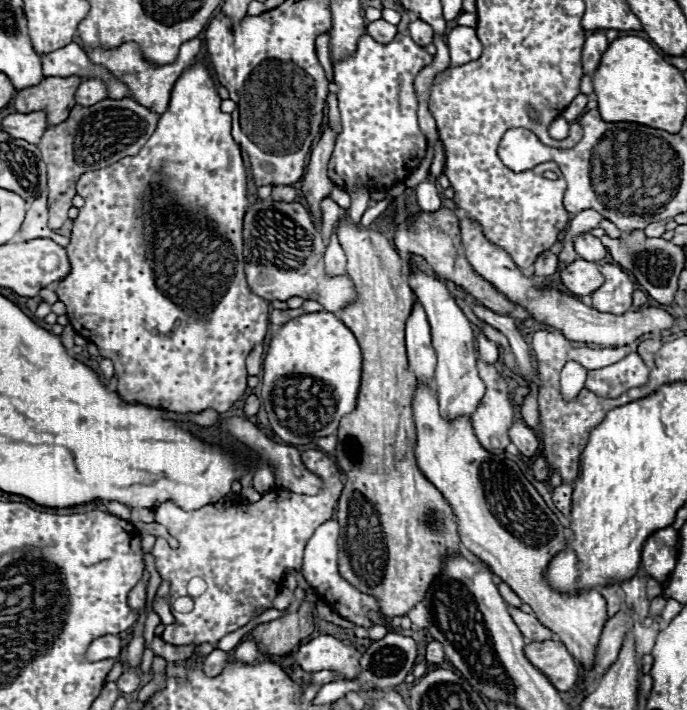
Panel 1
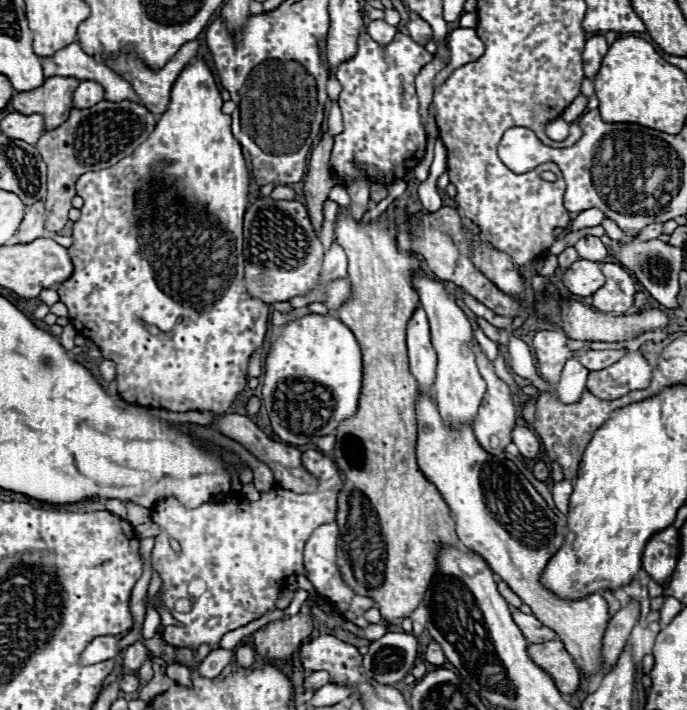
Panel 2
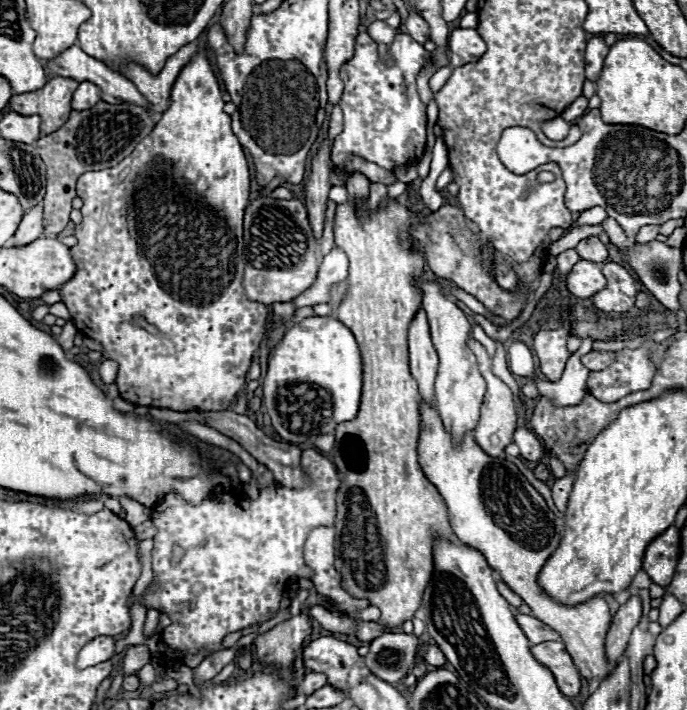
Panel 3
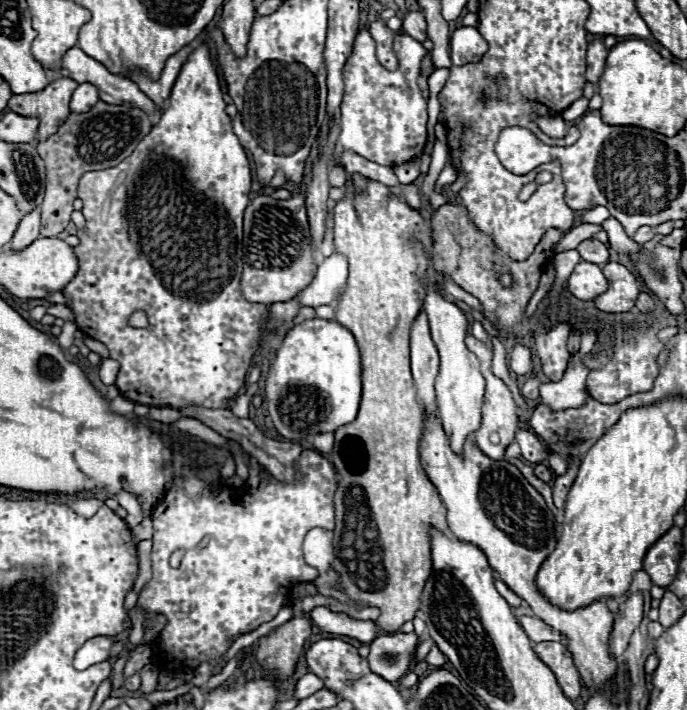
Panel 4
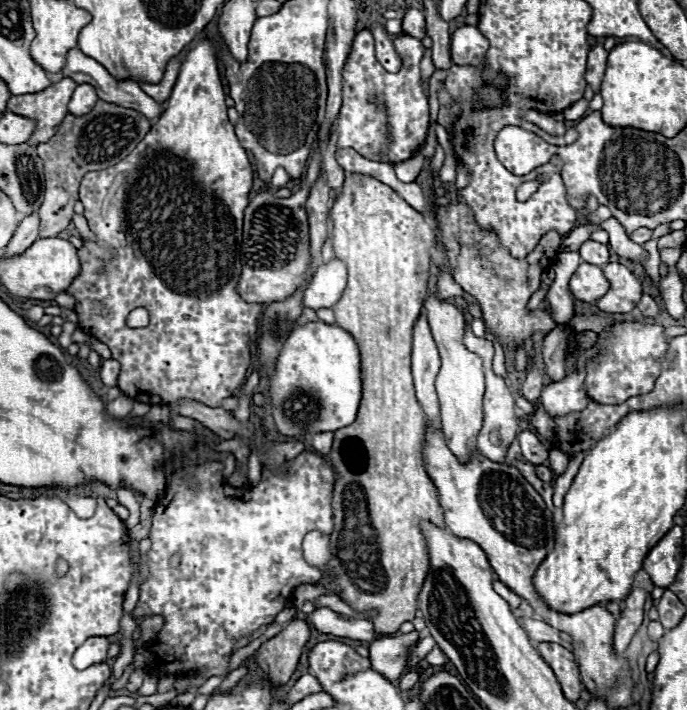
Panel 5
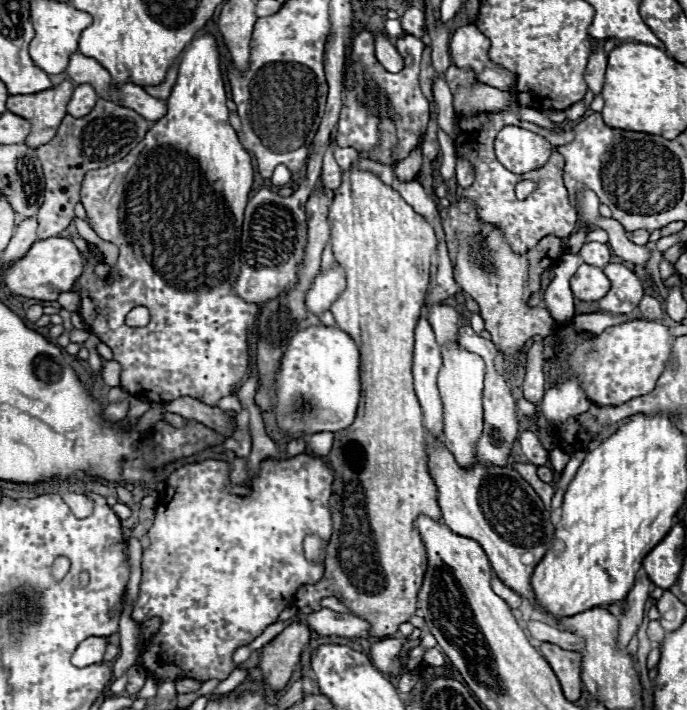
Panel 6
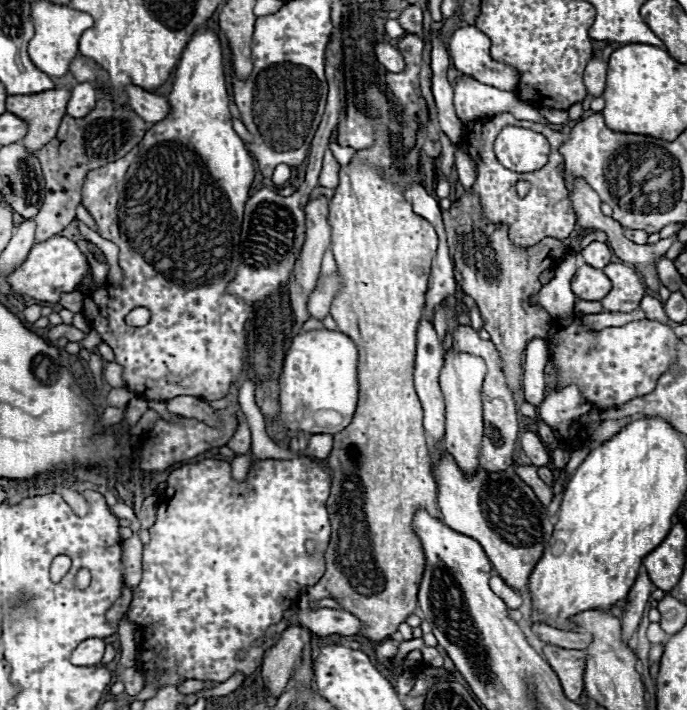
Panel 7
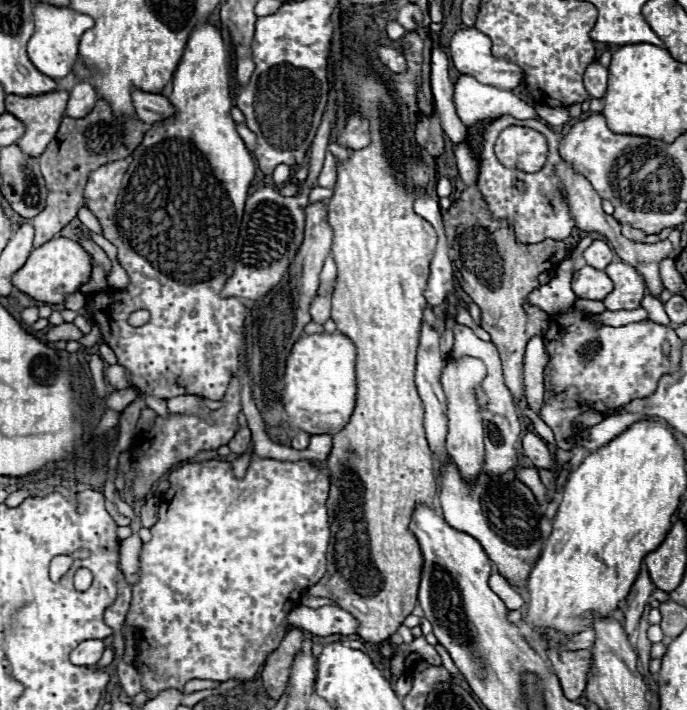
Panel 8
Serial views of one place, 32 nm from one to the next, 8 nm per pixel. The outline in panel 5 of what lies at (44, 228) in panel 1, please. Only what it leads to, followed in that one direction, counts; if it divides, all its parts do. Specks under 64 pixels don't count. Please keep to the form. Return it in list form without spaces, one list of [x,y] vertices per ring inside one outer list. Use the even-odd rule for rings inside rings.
[[[38,212],[26,216],[26,218],[20,222],[20,226],[16,228],[10,244],[6,246],[6,256],[22,254],[34,240],[38,240],[38,238],[40,238],[40,236],[38,236],[38,226],[40,226],[40,222],[38,222]]]

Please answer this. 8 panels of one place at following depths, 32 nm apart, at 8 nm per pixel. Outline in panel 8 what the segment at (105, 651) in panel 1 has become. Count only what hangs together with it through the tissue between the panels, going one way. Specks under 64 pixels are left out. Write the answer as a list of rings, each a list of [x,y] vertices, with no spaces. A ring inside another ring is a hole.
[[[86,640],[72,650],[70,662],[76,666],[94,666],[102,658],[102,652],[104,652],[102,640]]]

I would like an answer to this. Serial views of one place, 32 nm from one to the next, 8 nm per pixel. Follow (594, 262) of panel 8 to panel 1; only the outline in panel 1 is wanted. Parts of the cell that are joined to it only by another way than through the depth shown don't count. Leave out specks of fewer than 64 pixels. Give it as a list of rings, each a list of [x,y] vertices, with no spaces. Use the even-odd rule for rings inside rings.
[[[590,232],[586,234],[580,234],[576,240],[574,240],[574,250],[580,258],[586,258],[588,262],[600,262],[604,256],[606,256],[606,248],[604,244],[600,242],[600,238],[592,236]]]

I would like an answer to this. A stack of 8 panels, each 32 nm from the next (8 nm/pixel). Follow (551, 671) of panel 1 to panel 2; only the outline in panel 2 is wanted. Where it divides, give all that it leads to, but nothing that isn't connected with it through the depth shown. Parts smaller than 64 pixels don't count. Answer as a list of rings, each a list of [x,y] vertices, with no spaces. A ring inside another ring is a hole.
[[[558,640],[530,644],[528,654],[536,666],[542,666],[558,686],[562,694],[574,694],[580,684],[580,670],[576,668],[572,656],[566,652],[564,644]]]

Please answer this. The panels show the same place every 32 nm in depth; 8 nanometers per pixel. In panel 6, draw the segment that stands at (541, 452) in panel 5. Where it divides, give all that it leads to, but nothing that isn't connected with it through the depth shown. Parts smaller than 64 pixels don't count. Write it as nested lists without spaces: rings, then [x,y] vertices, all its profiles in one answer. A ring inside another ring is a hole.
[[[522,432],[518,436],[518,442],[522,446],[522,452],[524,456],[534,464],[534,466],[544,466],[548,462],[548,450],[540,444],[538,436],[534,432]]]

